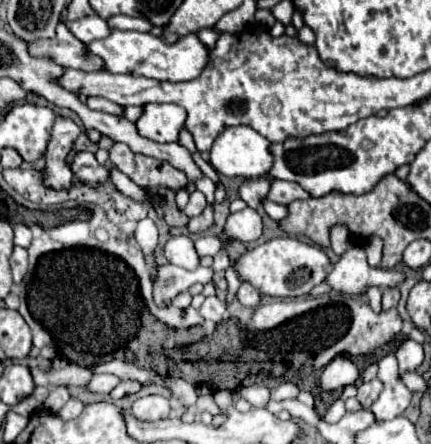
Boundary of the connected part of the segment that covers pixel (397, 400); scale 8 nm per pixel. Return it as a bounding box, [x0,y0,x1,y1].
[371,362,411,420]

